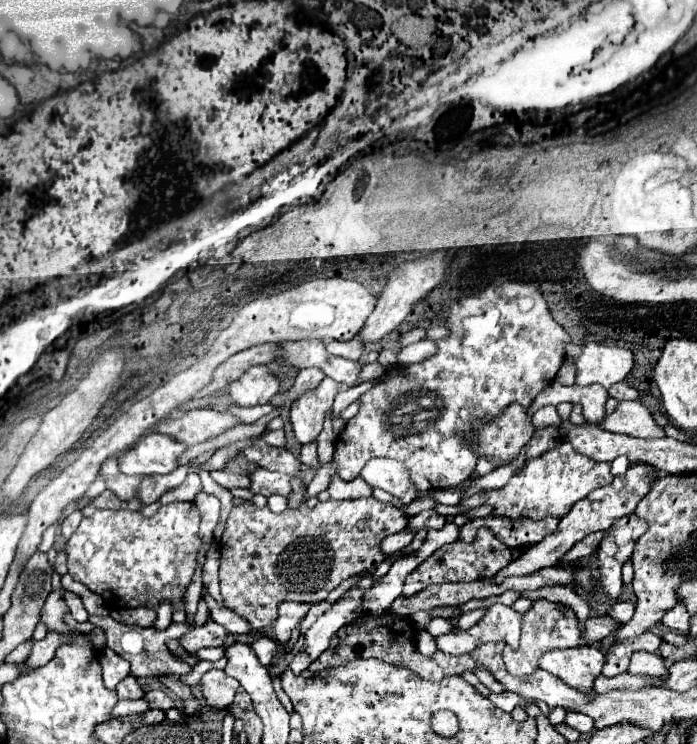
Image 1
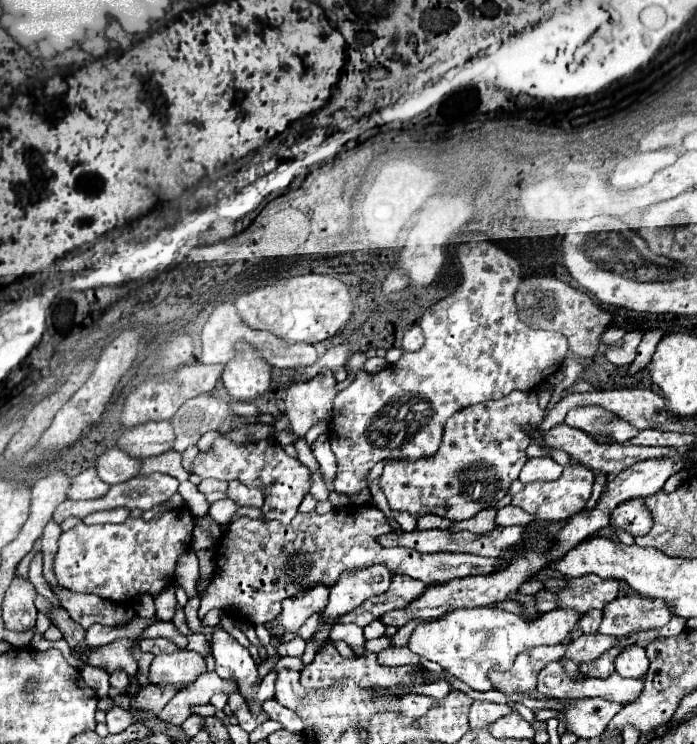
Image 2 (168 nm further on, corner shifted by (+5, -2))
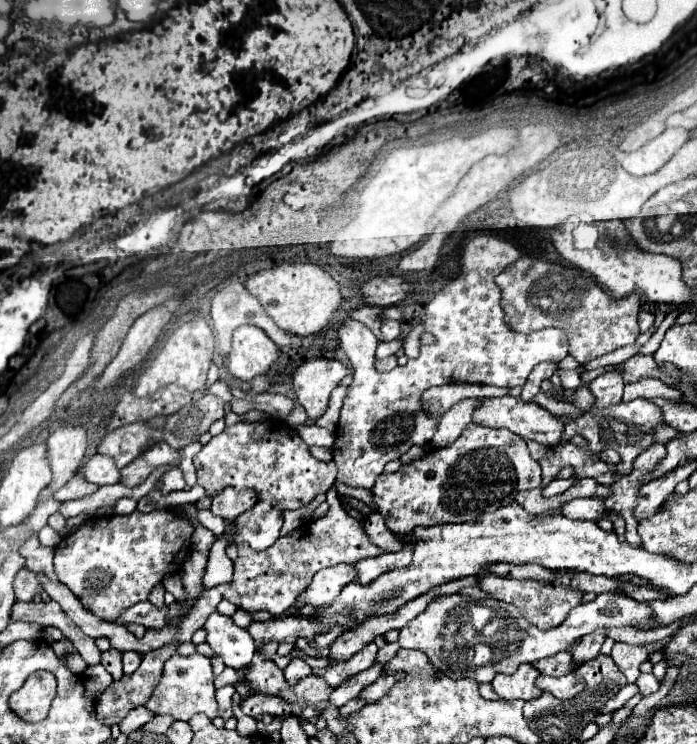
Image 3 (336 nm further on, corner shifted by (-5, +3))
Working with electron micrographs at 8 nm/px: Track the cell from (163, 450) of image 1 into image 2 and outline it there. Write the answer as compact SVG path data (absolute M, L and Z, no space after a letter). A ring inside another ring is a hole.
M110 448L98 456L94 468L98 470L98 478L112 486L126 482L128 478L134 478L140 470L140 460L128 458L122 450Z

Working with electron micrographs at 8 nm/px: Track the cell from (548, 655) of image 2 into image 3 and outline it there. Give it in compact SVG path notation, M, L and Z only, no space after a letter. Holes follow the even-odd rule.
M524 663L512 675L496 675L492 681L492 687L502 699L530 701L530 699L542 695L542 691L534 685L536 677L538 677L538 671L532 667L532 663Z

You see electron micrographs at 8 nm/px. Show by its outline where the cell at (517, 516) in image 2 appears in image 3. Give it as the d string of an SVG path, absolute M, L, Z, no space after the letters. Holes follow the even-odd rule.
M590 497L590 499L572 499L570 503L562 505L562 513L570 519L590 519L598 521L604 513L604 499Z

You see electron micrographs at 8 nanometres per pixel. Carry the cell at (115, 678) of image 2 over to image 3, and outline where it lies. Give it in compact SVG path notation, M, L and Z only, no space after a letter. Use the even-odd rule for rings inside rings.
M126 651L122 655L122 661L124 661L124 675L130 675L130 673L134 673L138 669L138 665L140 665L142 659L134 651Z

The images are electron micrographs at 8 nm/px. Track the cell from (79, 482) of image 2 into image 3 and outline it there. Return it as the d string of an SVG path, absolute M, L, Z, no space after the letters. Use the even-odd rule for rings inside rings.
M78 473L78 475L72 477L62 489L58 489L58 491L54 493L54 497L56 497L58 501L80 499L80 497L84 497L84 495L90 495L90 493L98 491L98 489L100 489L98 485L90 485L90 481L86 481L86 479Z

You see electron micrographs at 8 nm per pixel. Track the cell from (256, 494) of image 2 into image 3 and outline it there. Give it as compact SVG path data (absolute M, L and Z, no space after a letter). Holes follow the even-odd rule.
M226 487L222 493L212 499L212 513L228 519L236 519L240 513L252 509L256 505L256 493L252 489L230 489Z

